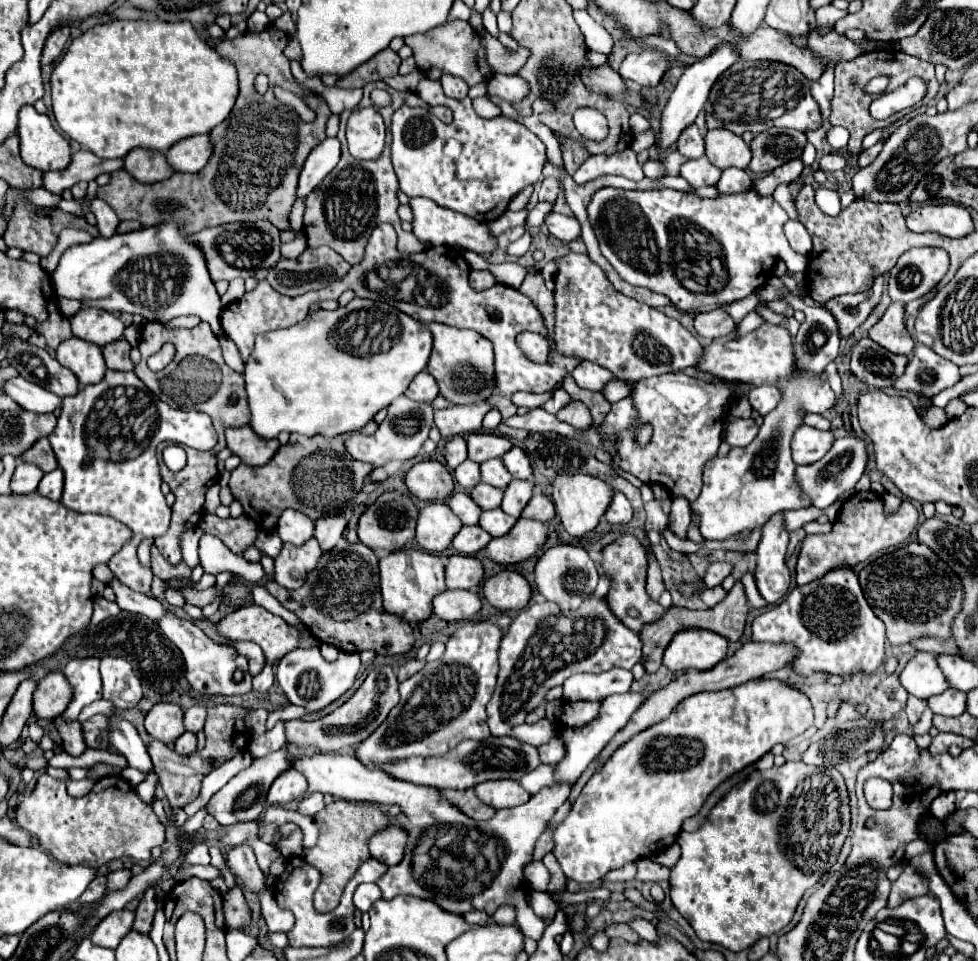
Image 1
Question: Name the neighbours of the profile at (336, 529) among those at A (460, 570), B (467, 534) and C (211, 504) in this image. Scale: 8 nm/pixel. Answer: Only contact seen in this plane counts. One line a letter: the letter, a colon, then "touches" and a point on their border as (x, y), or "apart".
A: apart
B: apart
C: apart

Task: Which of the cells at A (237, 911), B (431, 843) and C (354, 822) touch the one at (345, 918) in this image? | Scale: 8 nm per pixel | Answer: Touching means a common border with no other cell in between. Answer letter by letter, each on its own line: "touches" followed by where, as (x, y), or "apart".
A: apart
B: touches (382, 875)
C: touches (321, 880)

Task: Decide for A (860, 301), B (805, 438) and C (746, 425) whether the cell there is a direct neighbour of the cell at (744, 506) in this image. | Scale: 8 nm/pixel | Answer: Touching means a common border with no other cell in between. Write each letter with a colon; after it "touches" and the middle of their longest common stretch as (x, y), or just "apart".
A: touches (835, 319)
B: touches (790, 445)
C: touches (750, 441)

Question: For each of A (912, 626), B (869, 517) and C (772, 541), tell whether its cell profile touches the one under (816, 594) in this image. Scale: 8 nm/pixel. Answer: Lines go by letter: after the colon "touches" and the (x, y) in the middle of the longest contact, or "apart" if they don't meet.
A: touches (872, 609)
B: touches (825, 572)
C: touches (780, 599)

